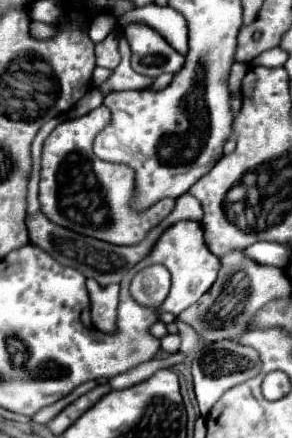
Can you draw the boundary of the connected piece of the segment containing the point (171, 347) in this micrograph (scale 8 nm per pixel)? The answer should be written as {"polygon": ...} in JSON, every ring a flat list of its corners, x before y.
{"polygon":[[167,334,165,338,161,338,161,348,169,354,175,354,179,350,181,344,181,336,179,334]]}

